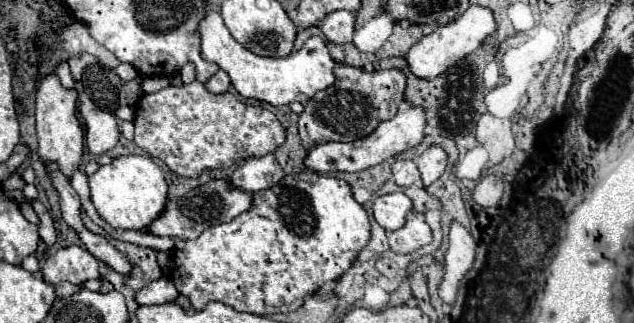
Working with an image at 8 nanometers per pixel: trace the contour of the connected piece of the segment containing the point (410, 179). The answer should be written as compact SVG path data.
M409 159L395 161L391 165L391 175L393 175L397 185L415 185L415 183L421 183L421 175L417 171L417 165L413 161L409 161Z

